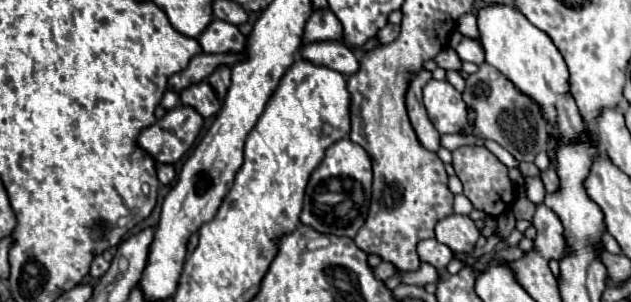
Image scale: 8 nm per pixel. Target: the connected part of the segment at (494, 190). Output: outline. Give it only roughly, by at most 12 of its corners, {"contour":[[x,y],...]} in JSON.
{"contour":[[457,147],[463,195],[491,217],[511,209],[515,185],[487,147]]}

